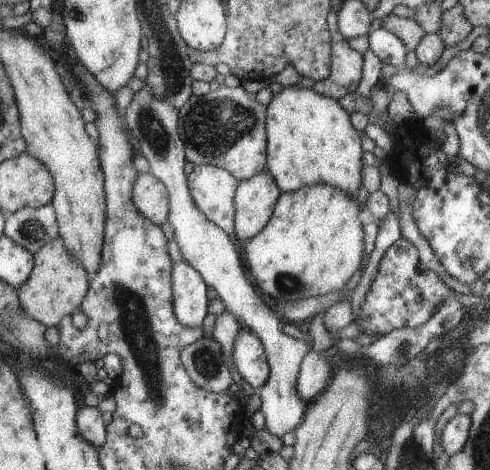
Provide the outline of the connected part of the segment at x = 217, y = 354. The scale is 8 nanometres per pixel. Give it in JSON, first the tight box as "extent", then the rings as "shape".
{"extent":[180,338,233,393],"shape":[[[199,338],[182,348],[180,358],[194,384],[208,392],[226,393],[233,383],[230,369],[224,364],[220,343],[213,338]]]}

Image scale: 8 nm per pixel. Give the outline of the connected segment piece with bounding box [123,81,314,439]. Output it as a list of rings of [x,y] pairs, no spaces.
[[[144,81],[144,86],[135,92],[131,103],[123,112],[127,130],[140,142],[138,152],[142,152],[150,163],[149,172],[168,190],[170,202],[168,223],[174,228],[175,240],[185,261],[202,275],[208,287],[212,286],[216,290],[217,296],[224,302],[225,310],[236,316],[240,326],[252,330],[264,345],[270,374],[259,390],[262,401],[260,410],[266,419],[264,431],[269,437],[281,439],[286,432],[294,430],[300,424],[308,407],[303,400],[300,400],[296,384],[300,363],[304,360],[304,355],[311,350],[314,338],[307,333],[306,339],[295,339],[284,333],[282,330],[284,321],[274,312],[270,312],[270,308],[264,304],[263,296],[255,293],[252,284],[246,279],[232,236],[210,222],[196,208],[184,172],[187,160],[185,144],[178,134],[178,111],[173,100],[169,103],[154,98],[148,82]]]

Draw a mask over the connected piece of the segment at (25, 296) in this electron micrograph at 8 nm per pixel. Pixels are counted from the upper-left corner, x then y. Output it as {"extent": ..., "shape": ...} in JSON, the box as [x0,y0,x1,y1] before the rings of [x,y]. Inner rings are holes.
{"extent":[19,237,90,326],"shape":[[[62,237],[52,240],[44,248],[40,248],[35,256],[35,268],[31,276],[19,286],[19,299],[24,312],[44,324],[44,326],[58,326],[60,320],[66,315],[78,312],[80,304],[86,296],[90,284],[88,272],[78,264],[76,258],[66,250]]]}

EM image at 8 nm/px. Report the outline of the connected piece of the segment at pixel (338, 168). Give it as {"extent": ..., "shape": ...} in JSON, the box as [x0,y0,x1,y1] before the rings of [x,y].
{"extent":[266,86,365,195],"shape":[[[290,86],[272,96],[266,106],[267,168],[276,179],[282,192],[294,192],[312,184],[328,184],[346,194],[357,195],[362,180],[362,167],[365,166],[362,156],[360,133],[350,122],[350,114],[338,100],[318,94],[312,88]]]}

